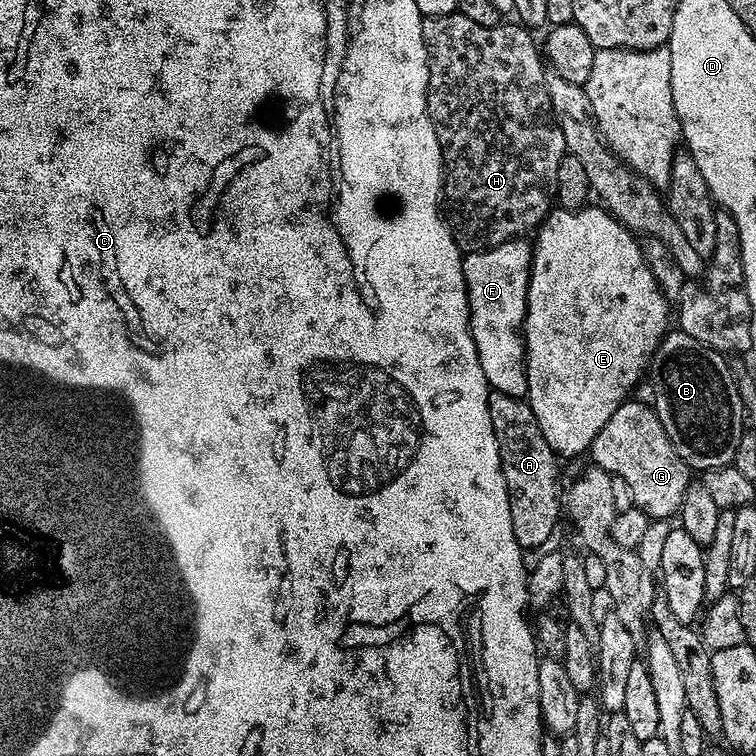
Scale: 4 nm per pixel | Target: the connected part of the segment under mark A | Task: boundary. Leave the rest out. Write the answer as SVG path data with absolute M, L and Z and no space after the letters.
M489 391L488 409L500 451L502 474L508 484L510 522L514 526L514 538L521 550L543 549L543 544L555 532L560 516L562 520L561 461L550 442L542 438L542 426L538 426L534 410L527 399Z

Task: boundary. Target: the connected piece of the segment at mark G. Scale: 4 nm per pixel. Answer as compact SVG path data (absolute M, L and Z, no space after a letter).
M636 398L620 405L618 410L598 430L590 449L595 467L622 478L630 486L632 503L641 508L653 521L675 517L682 506L682 494L690 482L688 464L670 442L662 422L656 417L655 407L639 404Z

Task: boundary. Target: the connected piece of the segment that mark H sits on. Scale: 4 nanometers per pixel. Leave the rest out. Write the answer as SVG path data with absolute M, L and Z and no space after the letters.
M455 11L449 16L429 16L422 26L422 38L428 51L428 116L434 126L434 134L438 138L440 158L442 161L442 196L452 196L460 200L458 204L442 202L446 209L446 223L454 242L460 247L461 253L484 252L487 248L498 246L507 240L523 237L524 232L531 233L537 226L543 224L544 217L554 208L556 183L558 182L558 162L567 153L566 138L562 138L562 130L556 125L556 117L552 114L550 98L544 85L546 71L541 49L532 41L527 27L519 23L501 22L494 26L478 26L478 22L470 22L461 12Z

